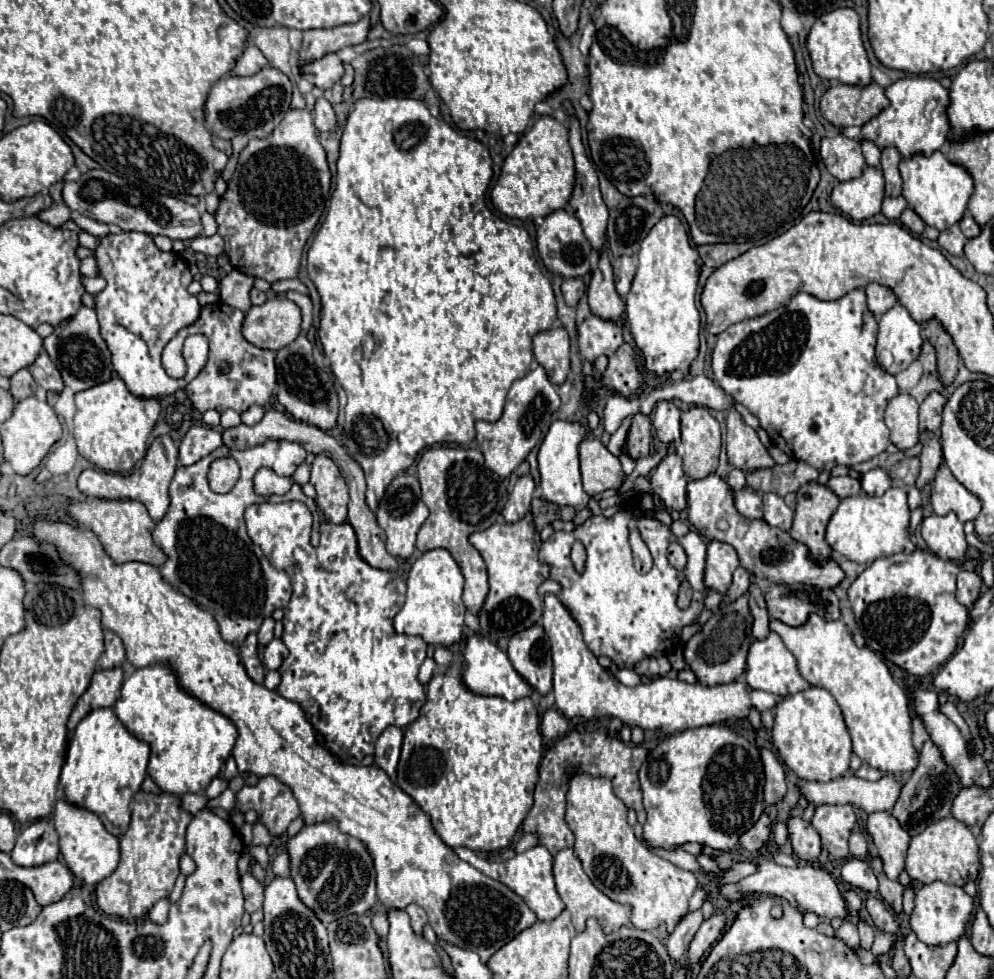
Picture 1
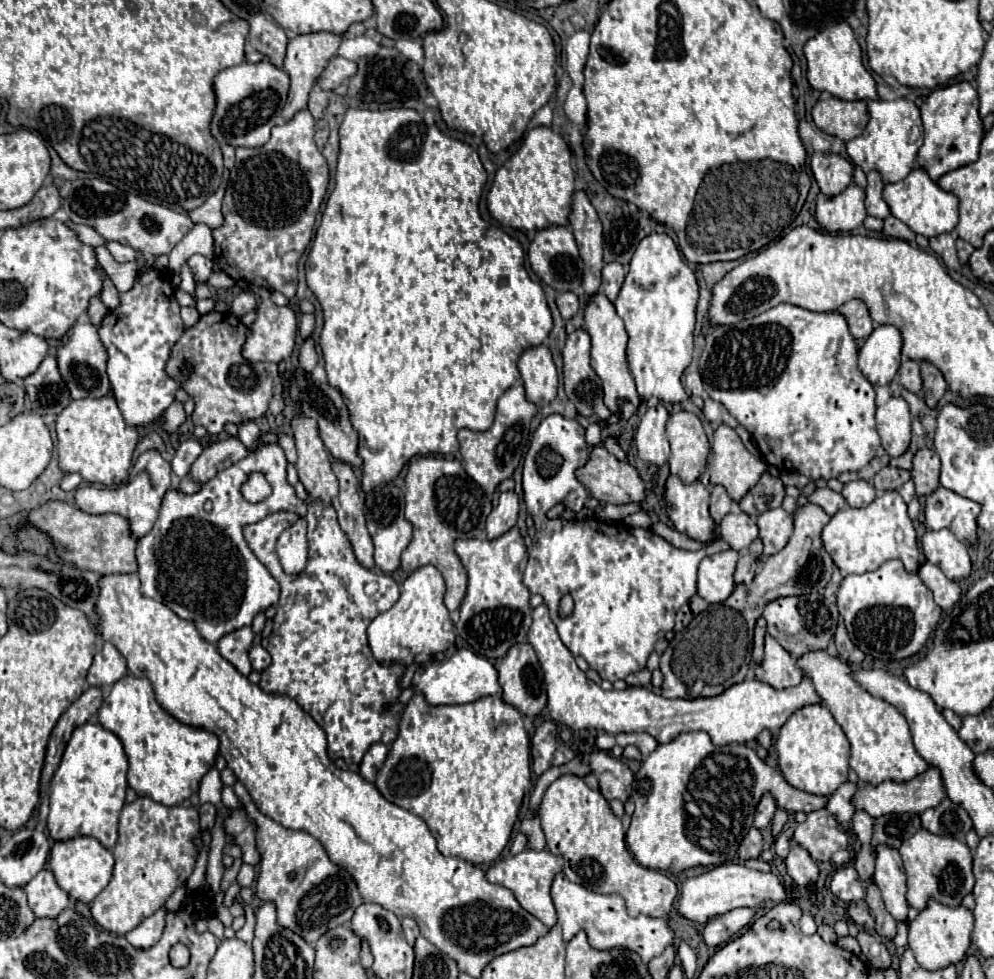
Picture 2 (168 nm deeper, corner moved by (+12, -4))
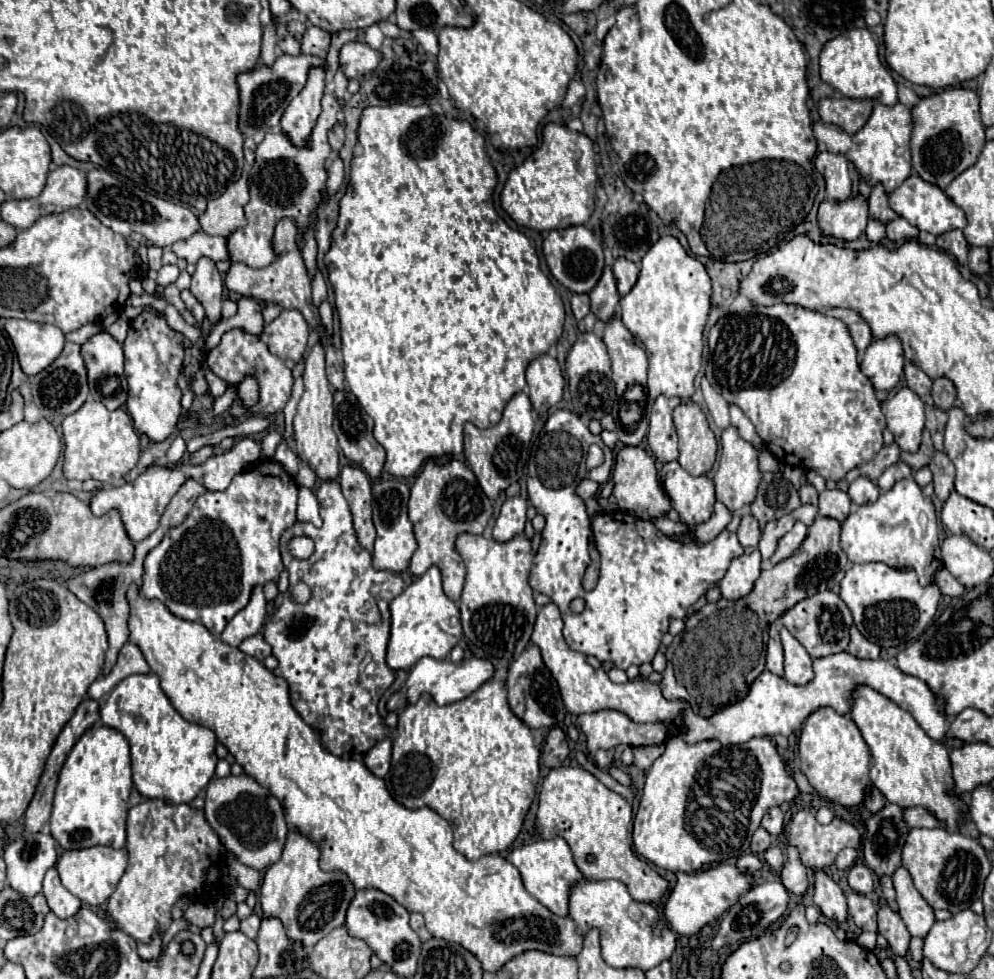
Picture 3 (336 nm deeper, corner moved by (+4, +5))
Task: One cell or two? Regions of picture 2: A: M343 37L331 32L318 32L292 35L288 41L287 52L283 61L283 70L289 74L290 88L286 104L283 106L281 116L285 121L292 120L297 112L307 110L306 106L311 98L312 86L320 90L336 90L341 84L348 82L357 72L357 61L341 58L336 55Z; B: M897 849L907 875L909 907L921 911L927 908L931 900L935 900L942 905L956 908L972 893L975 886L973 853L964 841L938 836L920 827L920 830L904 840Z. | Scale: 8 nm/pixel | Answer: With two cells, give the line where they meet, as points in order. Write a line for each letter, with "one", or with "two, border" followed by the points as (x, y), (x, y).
A: two, border (335, 55), (327, 62), (317, 77), (317, 85)
B: one

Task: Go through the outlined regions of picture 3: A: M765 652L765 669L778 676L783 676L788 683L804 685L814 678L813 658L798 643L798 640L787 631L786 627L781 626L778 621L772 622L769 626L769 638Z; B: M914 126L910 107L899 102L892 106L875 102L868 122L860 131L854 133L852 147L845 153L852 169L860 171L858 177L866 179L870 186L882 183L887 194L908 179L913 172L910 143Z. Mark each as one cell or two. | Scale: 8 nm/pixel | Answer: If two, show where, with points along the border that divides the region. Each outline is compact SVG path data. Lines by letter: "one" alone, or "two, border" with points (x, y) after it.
A: two, border (781, 626), (778, 629), (778, 633), (782, 645), (783, 675)
B: one

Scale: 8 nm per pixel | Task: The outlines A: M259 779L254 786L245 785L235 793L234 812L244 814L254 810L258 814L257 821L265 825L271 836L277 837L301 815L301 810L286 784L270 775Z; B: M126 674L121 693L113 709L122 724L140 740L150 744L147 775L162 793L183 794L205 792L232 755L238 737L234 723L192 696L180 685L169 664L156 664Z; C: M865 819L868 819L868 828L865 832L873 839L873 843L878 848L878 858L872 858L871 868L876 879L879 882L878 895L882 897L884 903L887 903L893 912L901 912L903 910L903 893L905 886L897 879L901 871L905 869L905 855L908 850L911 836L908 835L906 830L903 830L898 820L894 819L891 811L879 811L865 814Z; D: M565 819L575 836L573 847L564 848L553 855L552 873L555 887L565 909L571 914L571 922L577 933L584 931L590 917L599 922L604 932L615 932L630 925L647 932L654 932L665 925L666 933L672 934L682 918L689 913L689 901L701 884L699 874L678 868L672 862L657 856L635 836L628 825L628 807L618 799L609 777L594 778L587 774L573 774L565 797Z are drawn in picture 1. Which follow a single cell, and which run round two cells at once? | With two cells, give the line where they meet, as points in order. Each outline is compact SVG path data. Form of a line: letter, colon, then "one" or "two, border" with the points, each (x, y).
A: one
B: one
C: two, border (879, 856), (883, 871), (891, 879), (896, 880)
D: two, border (573, 846), (573, 852), (587, 877), (611, 899), (629, 908), (629, 924)

